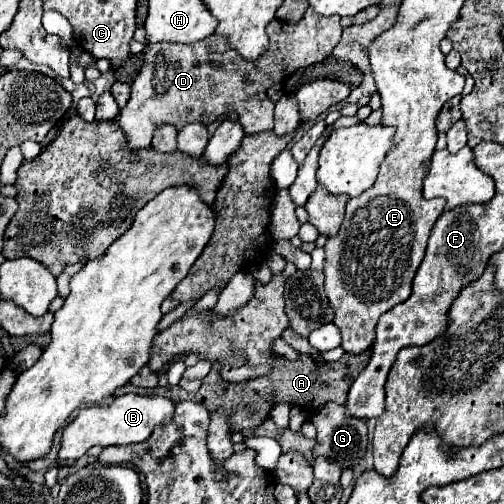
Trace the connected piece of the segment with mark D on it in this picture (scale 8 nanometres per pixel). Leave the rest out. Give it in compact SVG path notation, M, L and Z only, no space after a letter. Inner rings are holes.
M307 8L305 18L299 24L283 24L279 20L273 20L267 26L269 48L257 60L243 60L243 56L235 48L229 46L227 38L217 36L217 34L213 34L205 40L193 42L193 44L173 44L173 42L147 44L145 52L143 52L143 66L131 84L131 98L129 98L127 106L121 110L117 122L123 128L123 132L127 134L131 148L135 148L135 150L147 148L151 144L151 136L153 136L153 130L157 128L157 124L169 122L169 124L177 126L177 130L181 130L185 124L191 124L191 122L211 124L219 116L229 112L229 108L233 108L241 116L241 124L247 134L273 130L275 102L271 102L267 98L267 90L273 84L289 78L299 68L307 68L315 62L325 60L341 40L343 28L339 26L339 20L341 20L339 16L329 16L329 18L319 16L313 8Z

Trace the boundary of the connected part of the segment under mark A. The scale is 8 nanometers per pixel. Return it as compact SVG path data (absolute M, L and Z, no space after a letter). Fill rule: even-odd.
M371 350L361 352L361 354L347 354L345 352L337 362L323 362L323 364L315 362L307 354L303 354L301 360L295 360L295 362L279 356L275 360L275 366L273 366L269 376L261 376L261 378L255 378L255 380L249 380L243 384L227 384L227 382L219 380L219 368L211 368L211 372L203 378L203 386L197 394L195 392L189 394L179 386L169 386L169 388L159 386L159 388L147 390L147 392L165 396L173 402L191 400L191 402L203 404L209 412L225 410L229 416L231 432L241 432L241 430L259 426L269 416L269 410L277 402L289 402L289 404L295 404L295 406L309 410L309 412L315 412L319 406L323 406L327 402L345 404L347 392L349 392L355 376L359 376L359 372L369 364L369 358L371 358Z

